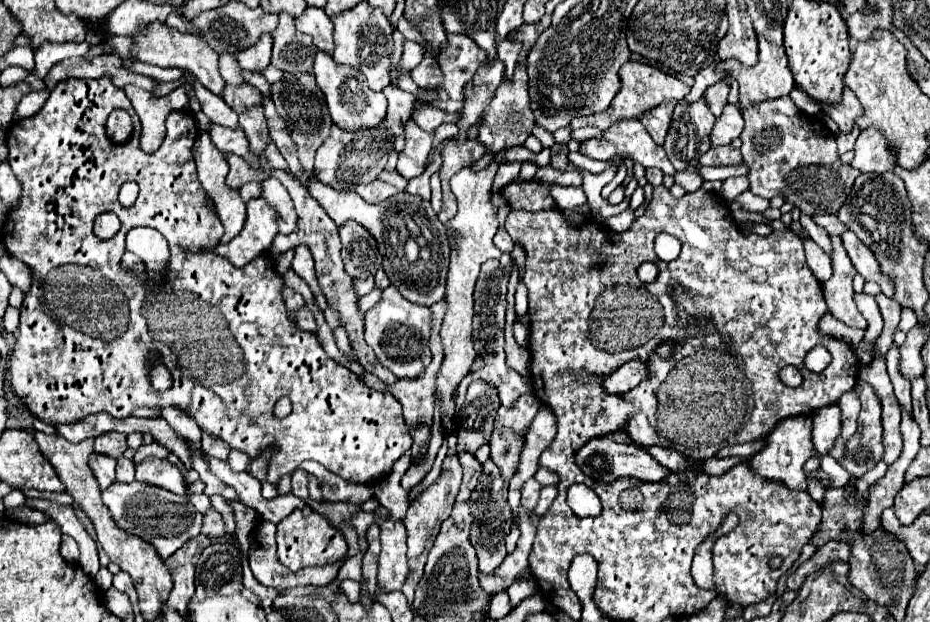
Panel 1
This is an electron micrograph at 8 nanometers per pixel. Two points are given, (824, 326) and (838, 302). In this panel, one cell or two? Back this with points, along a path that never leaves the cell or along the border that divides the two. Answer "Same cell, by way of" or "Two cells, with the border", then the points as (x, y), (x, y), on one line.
Two cells, with the border (828, 312), (831, 313), (831, 315), (833, 315), (835, 319), (838, 319), (839, 321), (843, 322), (845, 325), (848, 325), (849, 327), (865, 330)

